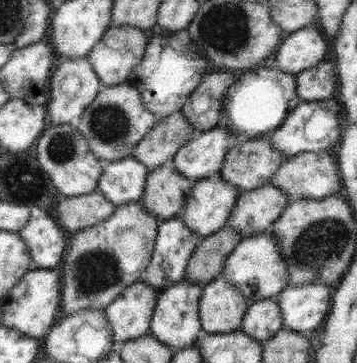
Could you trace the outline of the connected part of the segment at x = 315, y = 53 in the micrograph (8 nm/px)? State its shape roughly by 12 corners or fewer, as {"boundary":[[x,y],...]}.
{"boundary":[[317,24],[290,32],[274,67],[298,74],[327,53]]}

